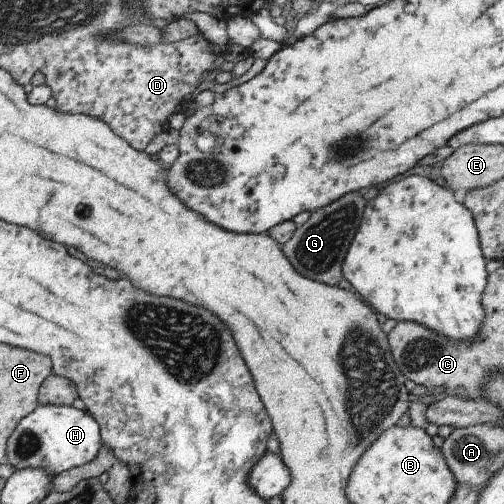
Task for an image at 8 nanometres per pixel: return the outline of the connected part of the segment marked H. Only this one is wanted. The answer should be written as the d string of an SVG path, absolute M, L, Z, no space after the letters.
M38 404L16 422L10 432L6 440L4 461L11 464L14 470L39 467L55 476L93 460L101 443L98 424L84 410L71 406Z

